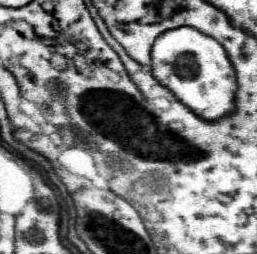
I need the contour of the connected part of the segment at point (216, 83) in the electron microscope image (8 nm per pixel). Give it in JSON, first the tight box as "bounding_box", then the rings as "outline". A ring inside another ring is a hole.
{"bounding_box":[151,27,237,121],"outline":[[[179,27],[165,31],[153,43],[151,51],[153,77],[167,87],[183,105],[187,105],[203,121],[219,121],[235,113],[237,79],[225,49],[209,35],[193,27]]]}

